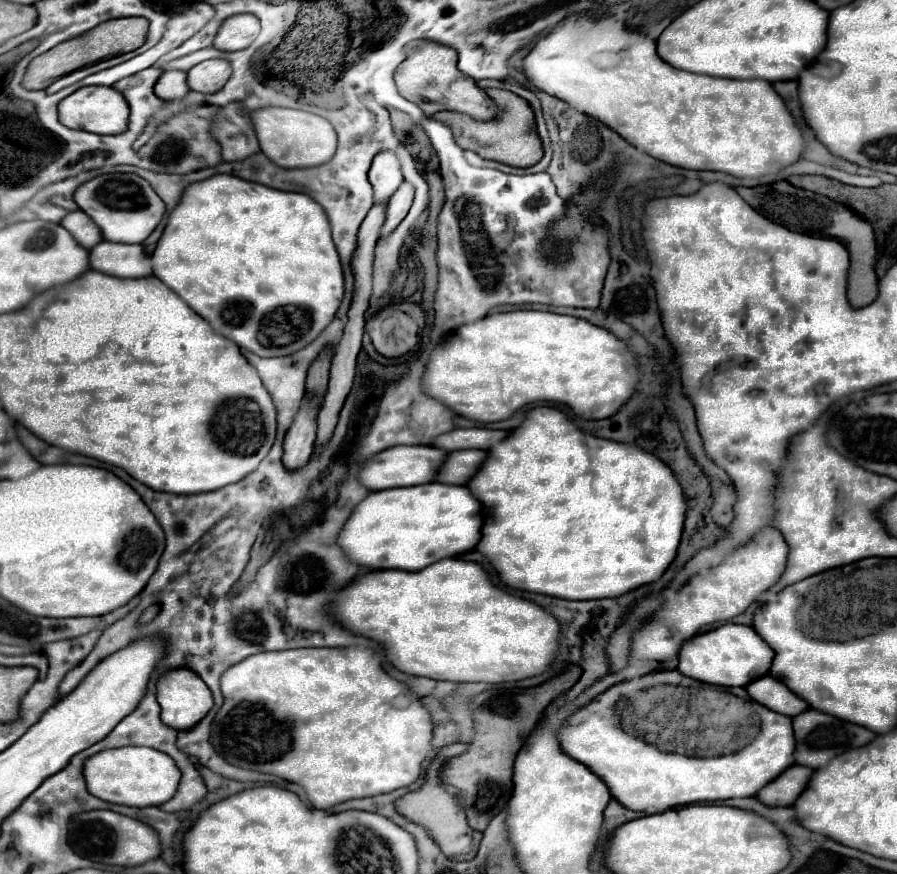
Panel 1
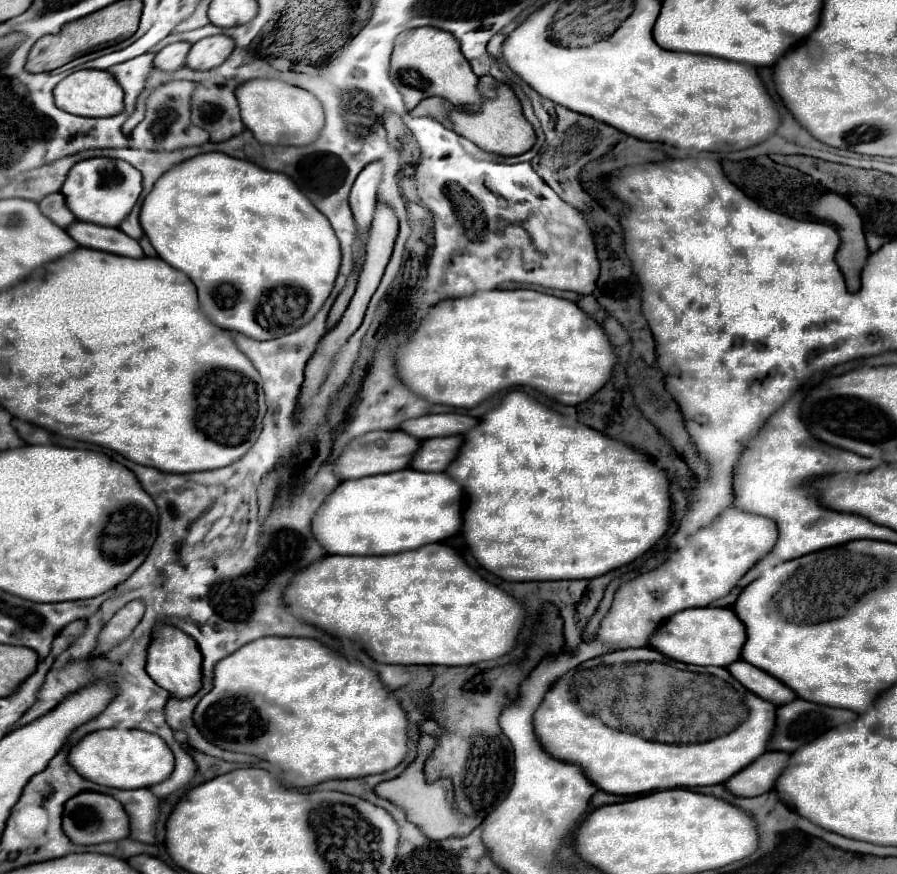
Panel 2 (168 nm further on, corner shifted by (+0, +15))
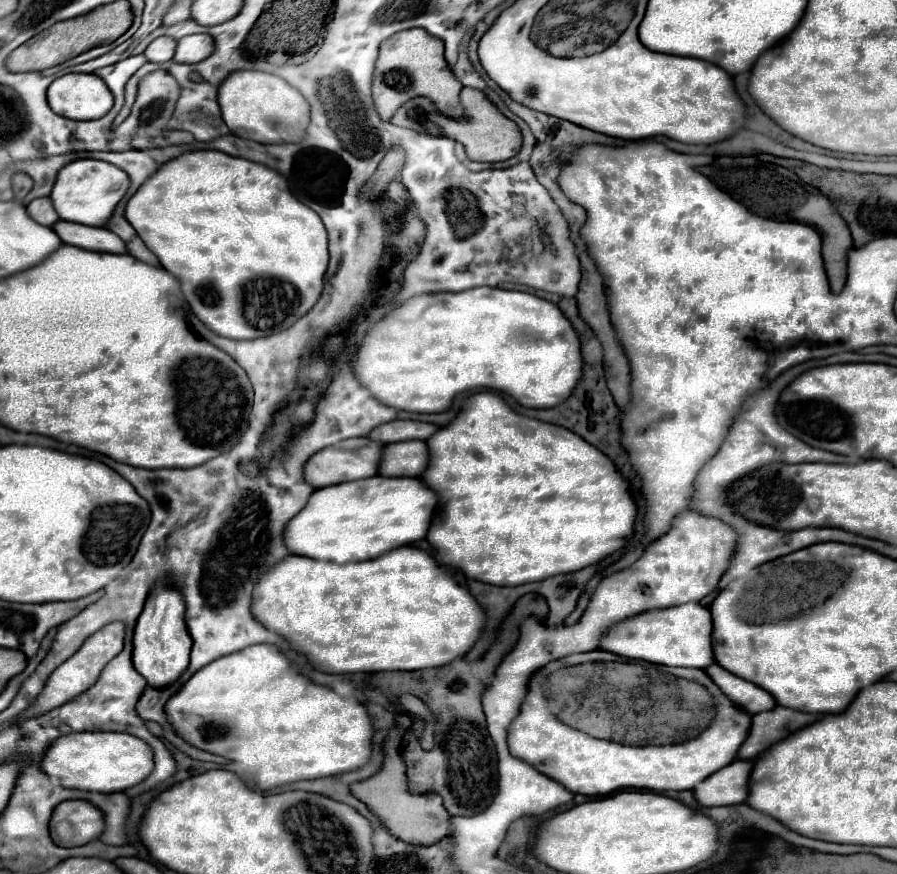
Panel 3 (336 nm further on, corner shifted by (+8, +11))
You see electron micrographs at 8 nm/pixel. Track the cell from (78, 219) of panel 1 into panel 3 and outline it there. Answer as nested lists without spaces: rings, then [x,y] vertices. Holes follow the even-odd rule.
[[[49,197],[33,199],[33,201],[27,205],[27,213],[29,213],[35,221],[39,221],[41,225],[47,225],[47,227],[51,227],[51,225],[59,219],[59,215],[55,213],[53,203],[51,203]]]

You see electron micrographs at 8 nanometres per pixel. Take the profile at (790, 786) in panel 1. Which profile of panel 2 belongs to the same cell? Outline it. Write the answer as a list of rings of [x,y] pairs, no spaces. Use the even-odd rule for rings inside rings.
[[[767,751],[759,761],[753,761],[743,773],[737,773],[727,781],[727,789],[739,797],[757,797],[771,791],[787,767],[789,753],[783,751]]]

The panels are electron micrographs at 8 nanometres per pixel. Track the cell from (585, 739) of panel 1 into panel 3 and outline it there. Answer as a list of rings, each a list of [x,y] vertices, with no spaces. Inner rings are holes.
[[[599,649],[579,655],[567,655],[557,661],[551,661],[531,677],[529,691],[521,703],[519,715],[511,721],[507,729],[507,745],[513,757],[529,763],[553,781],[559,781],[571,793],[581,793],[589,797],[605,797],[621,789],[693,789],[699,781],[707,779],[711,773],[723,769],[723,765],[729,765],[735,759],[737,749],[749,733],[751,717],[745,711],[737,709],[731,701],[723,699],[723,693],[717,685],[709,691],[717,705],[717,713],[711,725],[695,739],[679,745],[619,745],[595,739],[561,723],[547,707],[541,681],[559,667],[591,661],[615,661],[615,655]]]

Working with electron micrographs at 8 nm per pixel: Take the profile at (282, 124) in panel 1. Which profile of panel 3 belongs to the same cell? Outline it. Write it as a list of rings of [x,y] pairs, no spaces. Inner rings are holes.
[[[233,71],[219,85],[217,103],[229,131],[257,143],[299,143],[309,125],[309,103],[305,97],[285,79],[265,71]]]

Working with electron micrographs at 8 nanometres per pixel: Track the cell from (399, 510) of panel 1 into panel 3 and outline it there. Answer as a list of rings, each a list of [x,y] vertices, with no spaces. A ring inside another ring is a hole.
[[[367,477],[313,491],[307,505],[283,531],[287,549],[319,561],[349,563],[379,557],[427,535],[437,497],[413,477]]]

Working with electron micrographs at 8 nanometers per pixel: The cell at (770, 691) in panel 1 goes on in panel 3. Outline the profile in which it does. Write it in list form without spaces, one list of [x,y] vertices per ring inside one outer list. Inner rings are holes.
[[[717,663],[715,665],[709,665],[705,669],[705,673],[713,679],[713,683],[739,707],[743,707],[749,715],[755,715],[755,713],[761,713],[761,711],[769,711],[773,709],[773,699],[769,693],[765,693],[763,689],[727,673],[723,667],[719,667]]]

